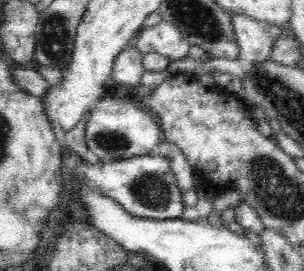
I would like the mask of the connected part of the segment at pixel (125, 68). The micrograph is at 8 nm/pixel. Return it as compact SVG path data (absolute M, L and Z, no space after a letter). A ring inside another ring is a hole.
M127 46L116 58L111 74L114 82L135 87L140 85L142 75L145 72L143 55L136 49L136 46Z

